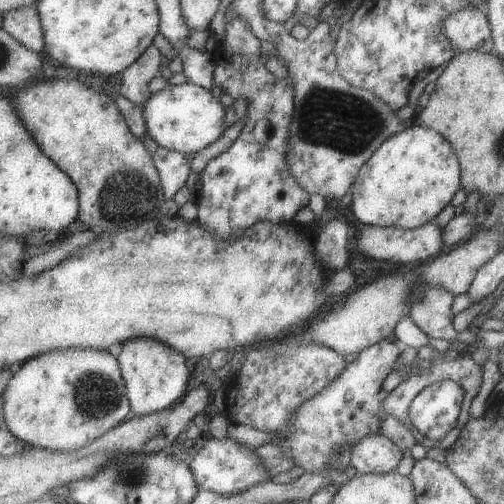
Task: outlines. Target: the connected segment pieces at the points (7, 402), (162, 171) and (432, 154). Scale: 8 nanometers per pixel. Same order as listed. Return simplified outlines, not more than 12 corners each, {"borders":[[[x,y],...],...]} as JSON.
{"borders":[[[108,350],[13,369],[4,420],[32,447],[76,451],[131,417]],[[158,146],[153,162],[165,199],[187,184],[186,154]],[[415,120],[352,186],[360,223],[414,229],[461,188],[450,142]]]}

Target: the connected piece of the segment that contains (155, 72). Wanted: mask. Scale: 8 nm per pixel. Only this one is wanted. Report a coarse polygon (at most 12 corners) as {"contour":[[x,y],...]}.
{"contour":[[152,44],[122,72],[117,92],[140,108],[152,96],[162,57]]}

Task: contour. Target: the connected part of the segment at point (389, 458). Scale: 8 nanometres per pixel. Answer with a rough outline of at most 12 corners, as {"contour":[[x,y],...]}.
{"contour":[[364,436],[352,448],[358,474],[395,471],[400,448],[386,436]]}

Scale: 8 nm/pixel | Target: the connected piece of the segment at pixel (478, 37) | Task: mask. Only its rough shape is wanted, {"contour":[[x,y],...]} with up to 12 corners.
{"contour":[[467,7],[444,18],[455,53],[495,51],[486,12]]}

